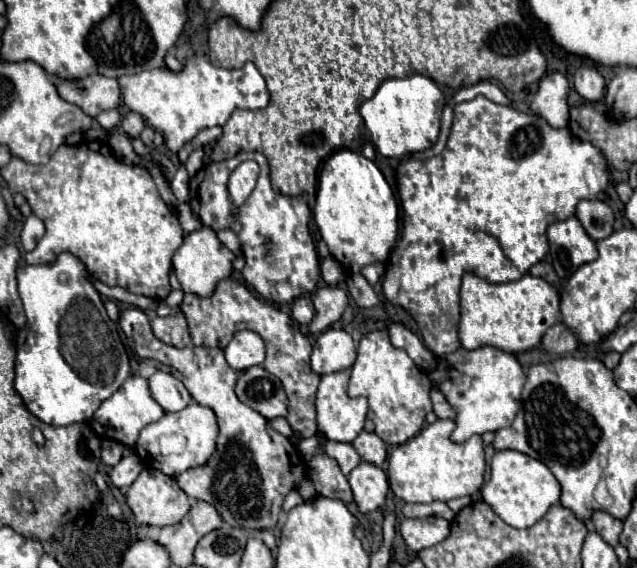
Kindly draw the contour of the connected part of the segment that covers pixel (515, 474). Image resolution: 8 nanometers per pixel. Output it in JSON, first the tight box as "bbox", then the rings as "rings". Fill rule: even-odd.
{"bbox":[481,450,559,528],"rings":[[[497,450],[491,458],[491,478],[481,486],[483,502],[487,502],[509,526],[513,528],[529,528],[539,522],[547,510],[559,502],[559,482],[551,474],[551,470],[517,450]]]}

